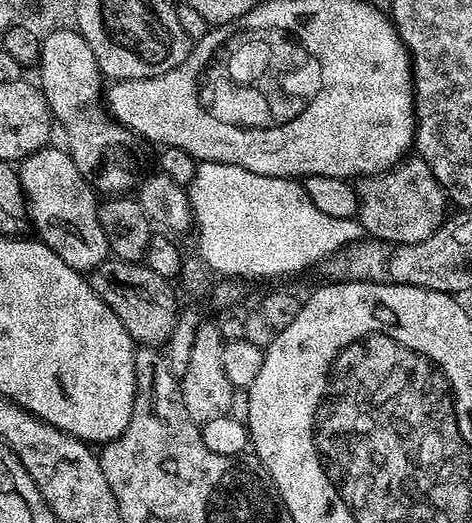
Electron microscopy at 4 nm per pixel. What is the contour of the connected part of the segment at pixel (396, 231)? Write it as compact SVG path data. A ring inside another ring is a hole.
M419 155L409 156L385 173L359 178L356 194L360 204L358 220L361 230L369 238L396 245L422 243L429 239L444 224L444 208L450 205L444 188L438 179L434 179L434 171L430 171Z

